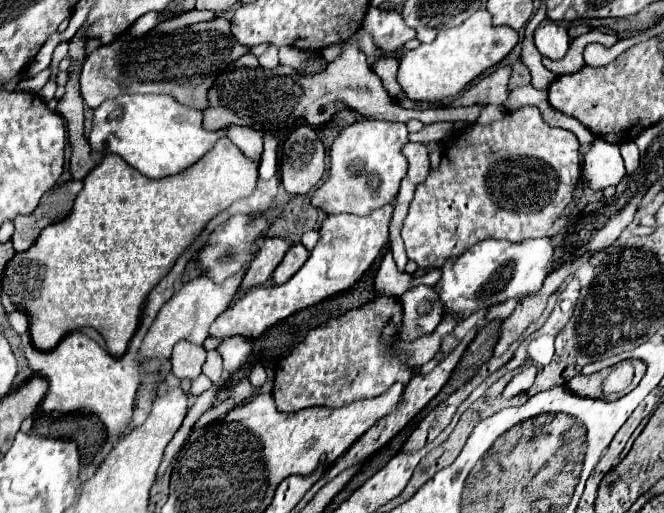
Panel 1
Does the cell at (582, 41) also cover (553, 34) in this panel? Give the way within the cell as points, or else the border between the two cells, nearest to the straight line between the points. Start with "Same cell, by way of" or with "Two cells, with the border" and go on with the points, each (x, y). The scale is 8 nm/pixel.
Two cells, with the border (542, 57), (551, 58), (551, 60), (562, 58), (567, 53), (567, 50), (569, 49), (572, 40)

